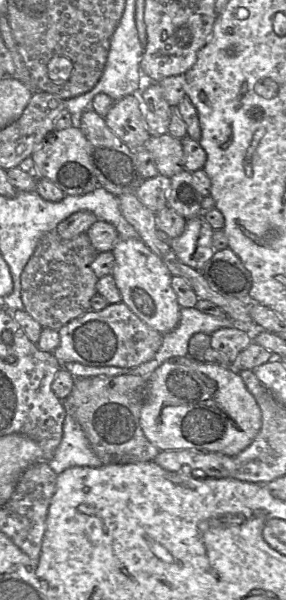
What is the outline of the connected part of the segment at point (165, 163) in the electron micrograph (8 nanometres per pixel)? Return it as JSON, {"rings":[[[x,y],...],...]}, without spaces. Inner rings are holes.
{"rings":[[[169,133],[151,136],[143,148],[153,156],[160,174],[171,178],[185,170],[181,140]]]}

